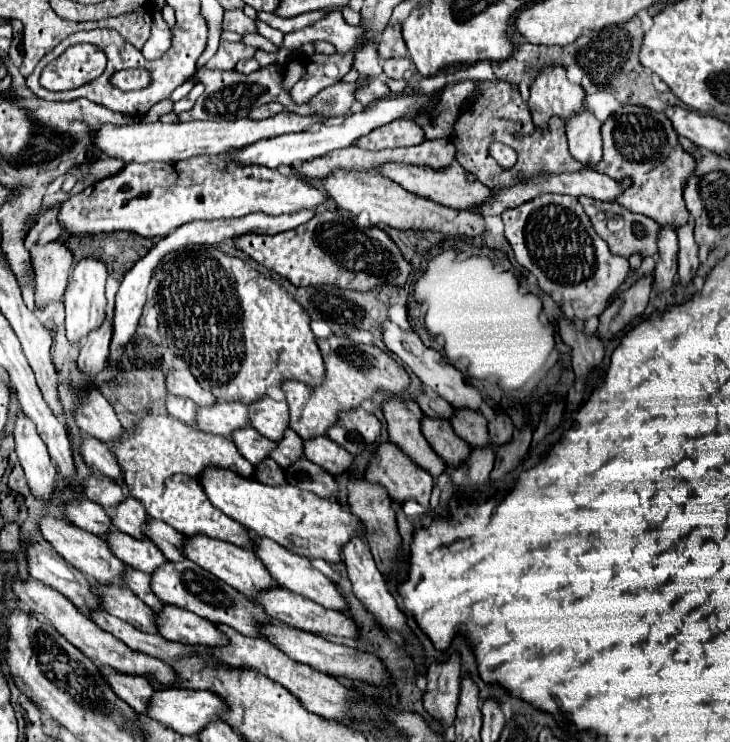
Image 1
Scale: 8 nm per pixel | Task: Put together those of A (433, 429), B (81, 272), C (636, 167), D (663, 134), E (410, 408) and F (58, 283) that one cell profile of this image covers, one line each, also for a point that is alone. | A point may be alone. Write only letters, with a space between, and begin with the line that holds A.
A
B
C D
E
F

